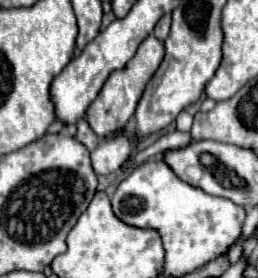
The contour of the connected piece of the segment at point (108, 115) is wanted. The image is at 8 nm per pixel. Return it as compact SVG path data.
M150 34L140 46L138 46L138 52L132 56L132 60L126 64L126 68L122 70L116 70L108 76L106 84L102 86L98 98L92 102L92 106L88 108L86 112L86 118L88 118L88 124L92 126L92 130L100 136L100 138L106 138L110 134L116 134L120 132L128 120L132 118L136 106L138 106L138 100L142 98L142 92L148 84L148 80L152 78L152 74L158 70L160 62L164 58L164 44L154 38L154 34Z

